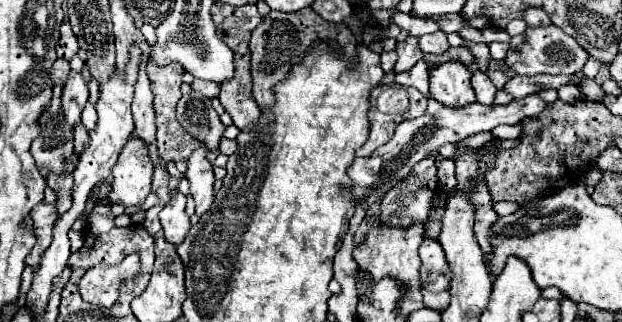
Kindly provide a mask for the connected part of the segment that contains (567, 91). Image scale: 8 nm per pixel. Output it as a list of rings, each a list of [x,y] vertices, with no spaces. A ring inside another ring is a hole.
[[[569,84],[569,86],[563,86],[563,88],[559,88],[557,90],[559,92],[559,98],[563,100],[563,102],[567,102],[567,104],[575,104],[581,96],[581,92],[579,92],[579,88],[577,86],[573,86],[573,84]]]

